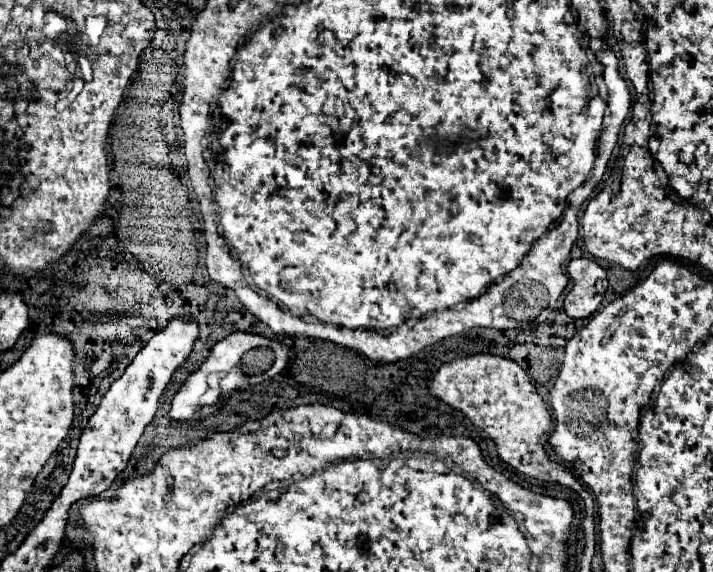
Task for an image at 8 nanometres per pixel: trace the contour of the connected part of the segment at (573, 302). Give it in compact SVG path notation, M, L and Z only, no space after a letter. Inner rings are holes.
M572 259L568 265L572 291L566 295L564 311L572 319L588 319L608 289L606 271L590 259Z

